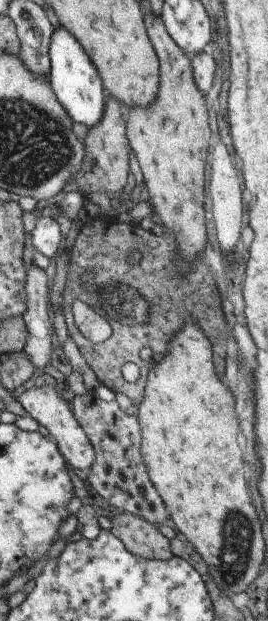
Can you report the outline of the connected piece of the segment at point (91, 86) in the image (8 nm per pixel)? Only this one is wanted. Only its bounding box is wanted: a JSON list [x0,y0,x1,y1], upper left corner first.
[51,28,107,128]

